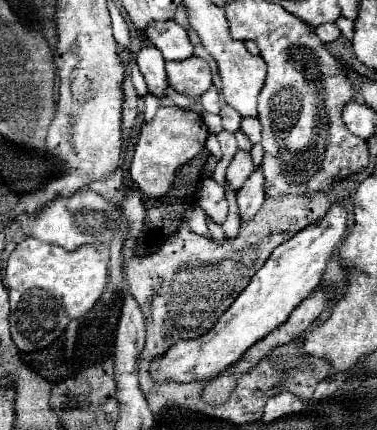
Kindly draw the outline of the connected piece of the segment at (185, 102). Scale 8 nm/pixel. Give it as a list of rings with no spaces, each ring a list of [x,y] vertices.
[[[167,89],[167,97],[169,97],[169,99],[173,99],[173,101],[179,107],[182,107],[182,108],[184,107],[186,109],[190,109],[190,110],[193,110],[195,112],[204,111],[203,107],[194,105],[191,102],[191,100],[189,100],[188,98],[185,99],[185,97],[181,97],[181,95],[179,95],[179,93],[173,93],[173,91],[171,91],[171,89]]]

